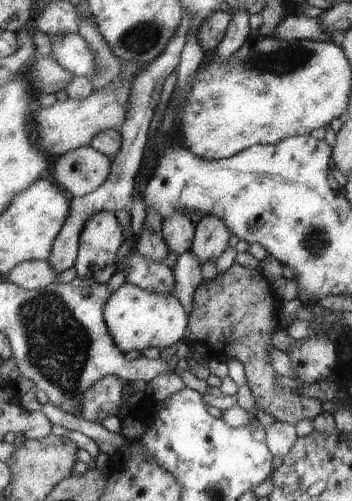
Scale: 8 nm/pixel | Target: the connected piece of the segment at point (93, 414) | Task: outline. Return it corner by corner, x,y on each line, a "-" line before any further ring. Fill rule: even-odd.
105,375
84,392
84,401
80,408
83,420
101,423
109,415
101,411
103,406
119,407
123,409
123,384
126,378
116,375

